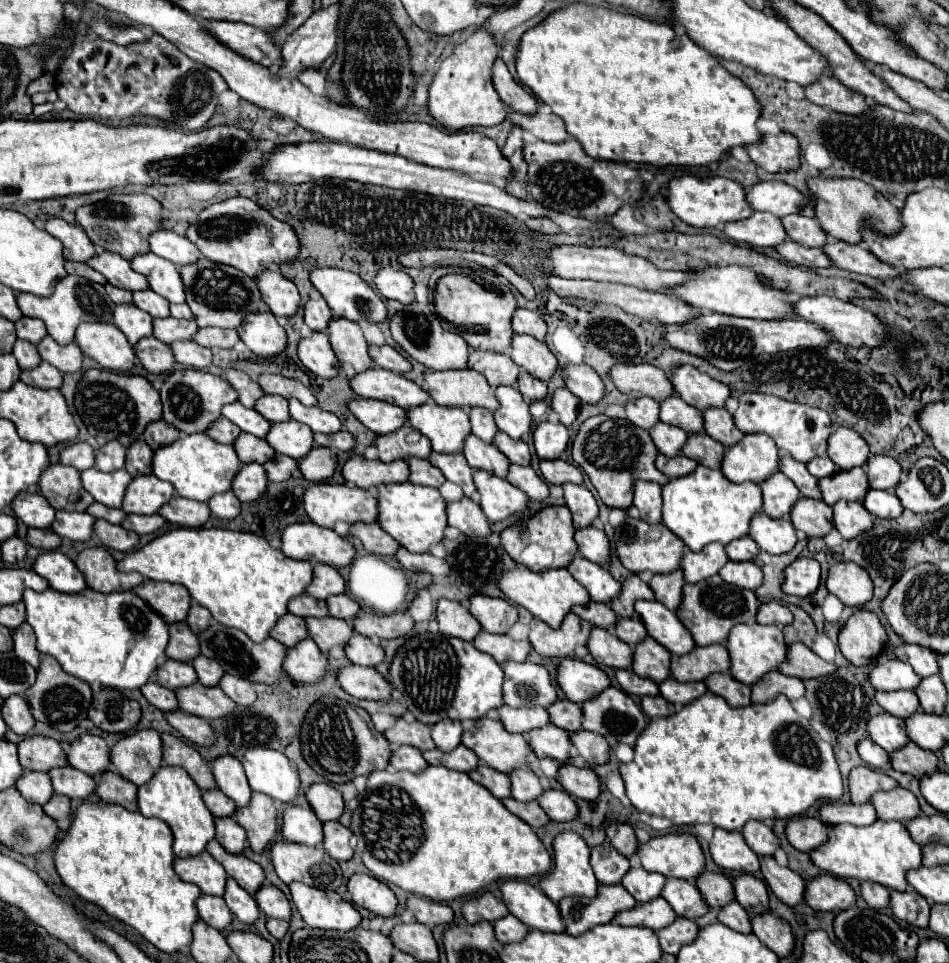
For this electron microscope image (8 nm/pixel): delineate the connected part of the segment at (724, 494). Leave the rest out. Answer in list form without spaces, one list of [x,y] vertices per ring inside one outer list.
[[[698,465],[684,477],[670,479],[662,487],[662,523],[678,535],[692,551],[700,551],[708,543],[730,543],[748,535],[750,519],[762,509],[760,487],[752,481],[740,485],[728,481],[718,469]]]

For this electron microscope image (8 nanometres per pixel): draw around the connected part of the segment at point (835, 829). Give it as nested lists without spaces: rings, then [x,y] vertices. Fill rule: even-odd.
[[[874,821],[866,827],[856,825],[832,825],[828,827],[828,841],[810,851],[810,859],[816,867],[836,877],[854,877],[858,881],[874,881],[888,889],[904,891],[906,871],[920,867],[922,847],[916,845],[908,829],[900,821]]]

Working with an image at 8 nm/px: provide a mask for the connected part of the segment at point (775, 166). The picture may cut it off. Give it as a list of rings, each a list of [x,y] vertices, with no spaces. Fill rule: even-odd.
[[[780,133],[778,137],[764,135],[760,143],[748,145],[746,149],[750,159],[768,173],[794,171],[800,167],[800,147],[790,133]]]

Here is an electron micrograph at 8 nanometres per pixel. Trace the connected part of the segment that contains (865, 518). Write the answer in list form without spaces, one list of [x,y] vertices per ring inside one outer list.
[[[838,501],[832,509],[834,509],[834,517],[832,517],[834,529],[844,539],[854,539],[872,527],[872,515],[862,503]]]

